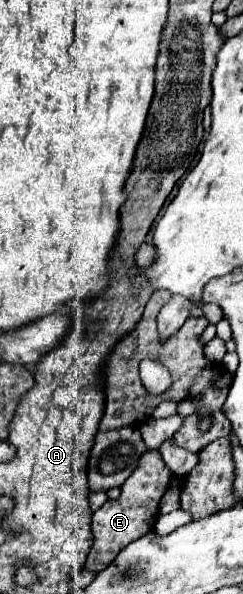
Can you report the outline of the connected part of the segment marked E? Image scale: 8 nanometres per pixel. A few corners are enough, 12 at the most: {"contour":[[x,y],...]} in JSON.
{"contour":[[139,457],[117,501],[93,513],[85,569],[105,569],[155,527],[173,475]]}

